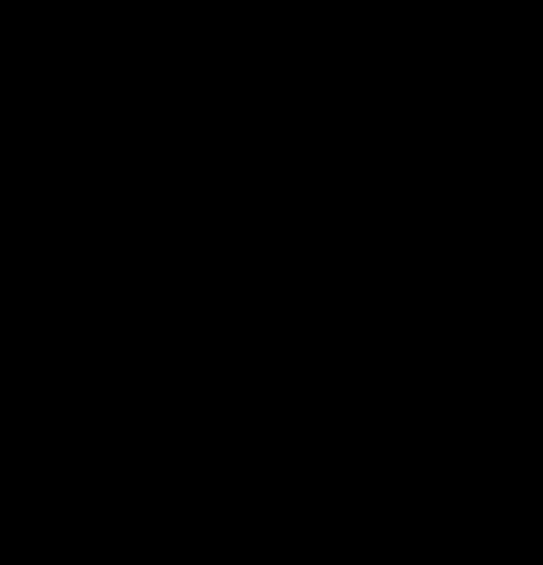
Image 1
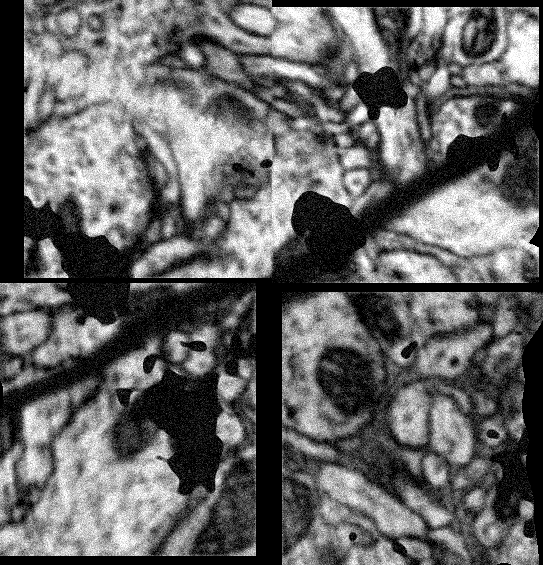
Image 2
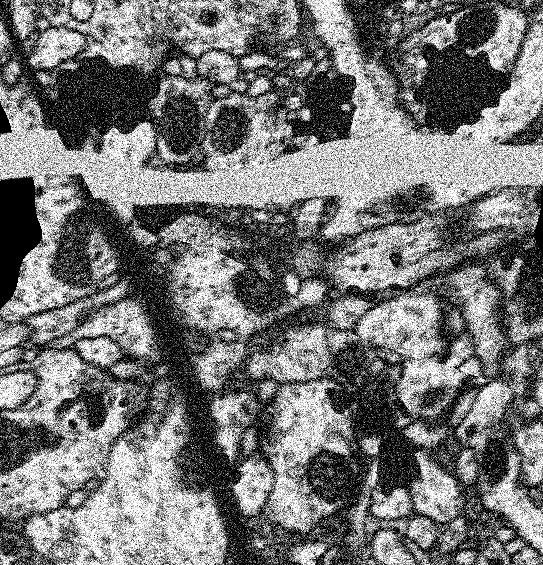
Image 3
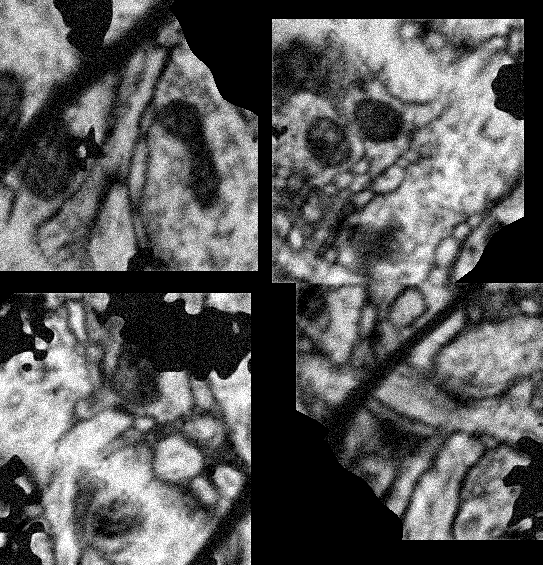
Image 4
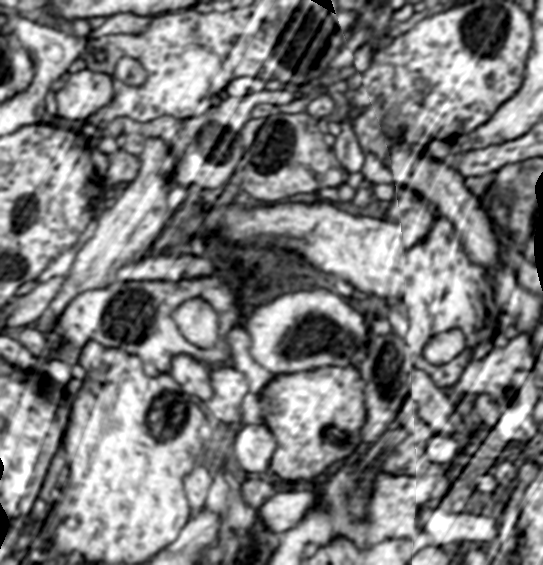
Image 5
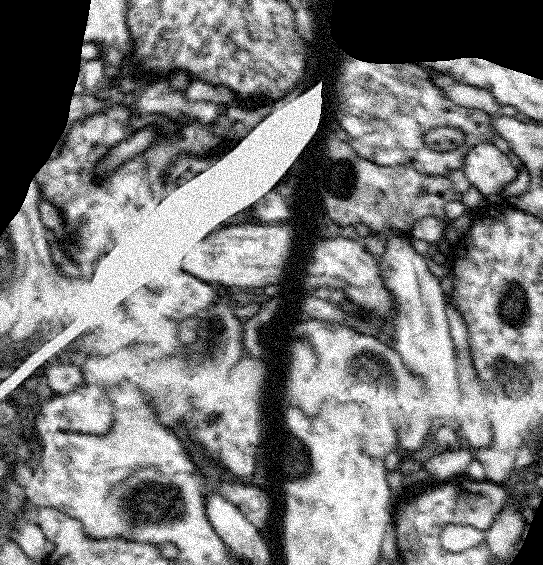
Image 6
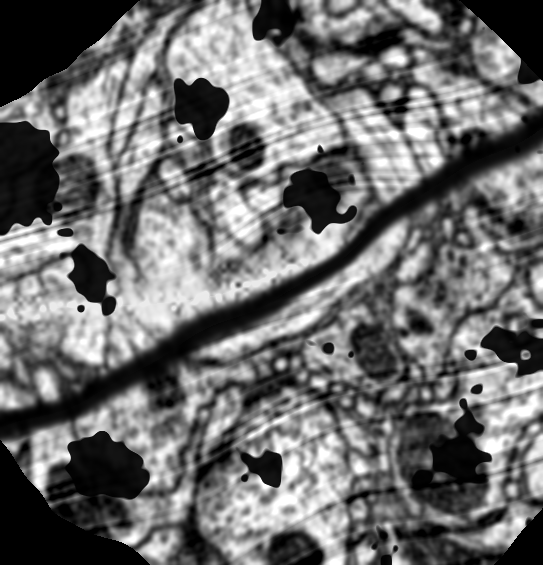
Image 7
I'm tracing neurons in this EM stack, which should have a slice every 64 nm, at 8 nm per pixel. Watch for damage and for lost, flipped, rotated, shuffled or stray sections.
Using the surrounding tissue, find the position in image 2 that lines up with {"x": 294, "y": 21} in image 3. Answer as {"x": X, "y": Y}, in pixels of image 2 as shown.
{"x": 340, "y": 57}

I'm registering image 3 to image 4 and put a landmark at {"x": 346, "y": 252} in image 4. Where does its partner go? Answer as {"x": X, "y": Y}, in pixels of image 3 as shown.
{"x": 298, "y": 22}

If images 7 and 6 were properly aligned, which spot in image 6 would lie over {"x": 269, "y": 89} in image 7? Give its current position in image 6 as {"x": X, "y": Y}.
{"x": 355, "y": 494}

